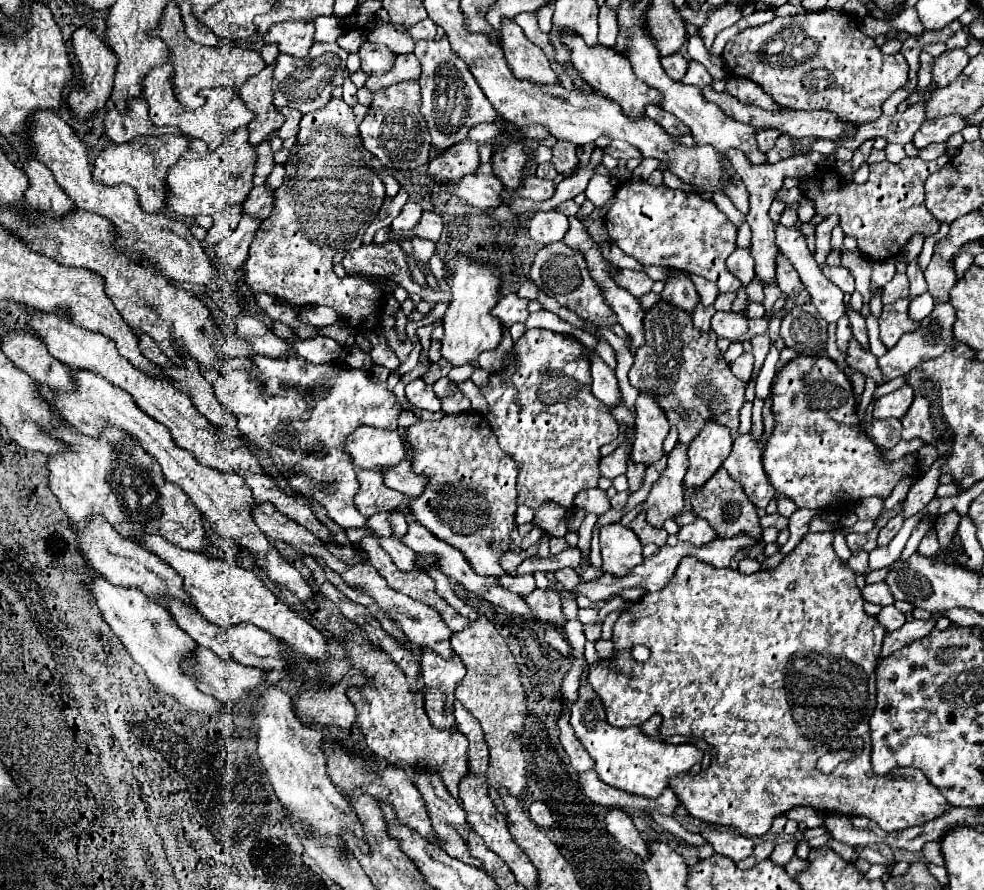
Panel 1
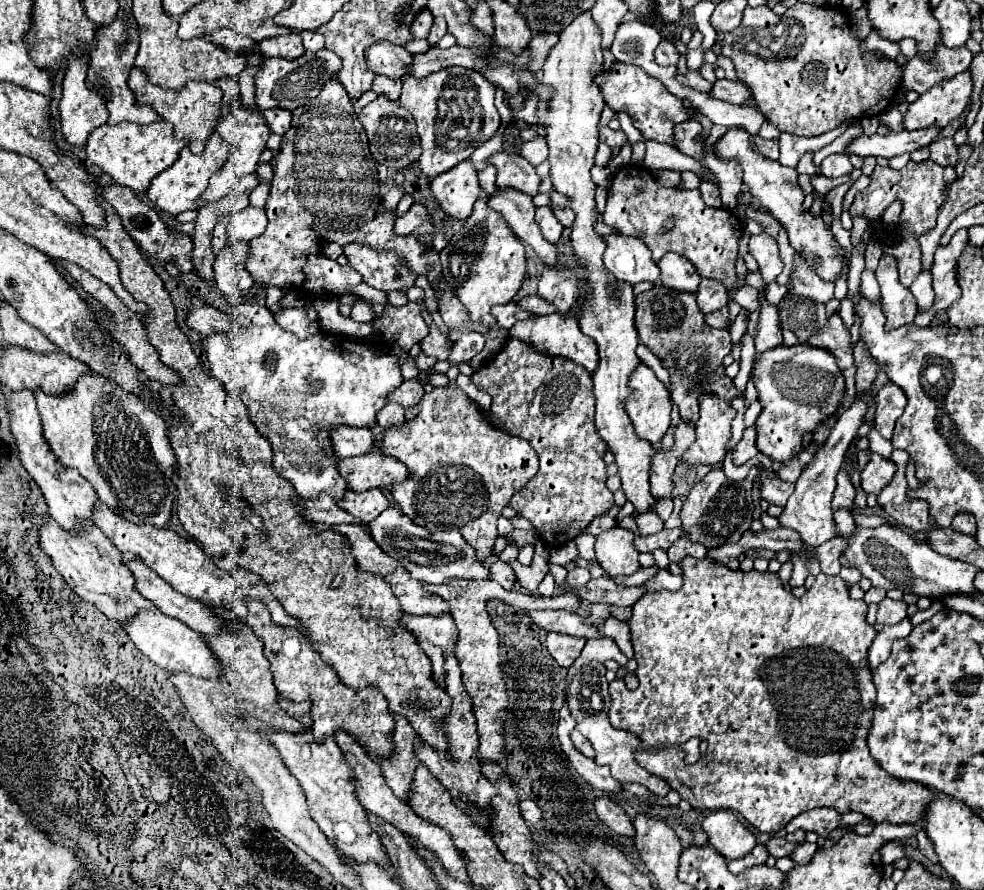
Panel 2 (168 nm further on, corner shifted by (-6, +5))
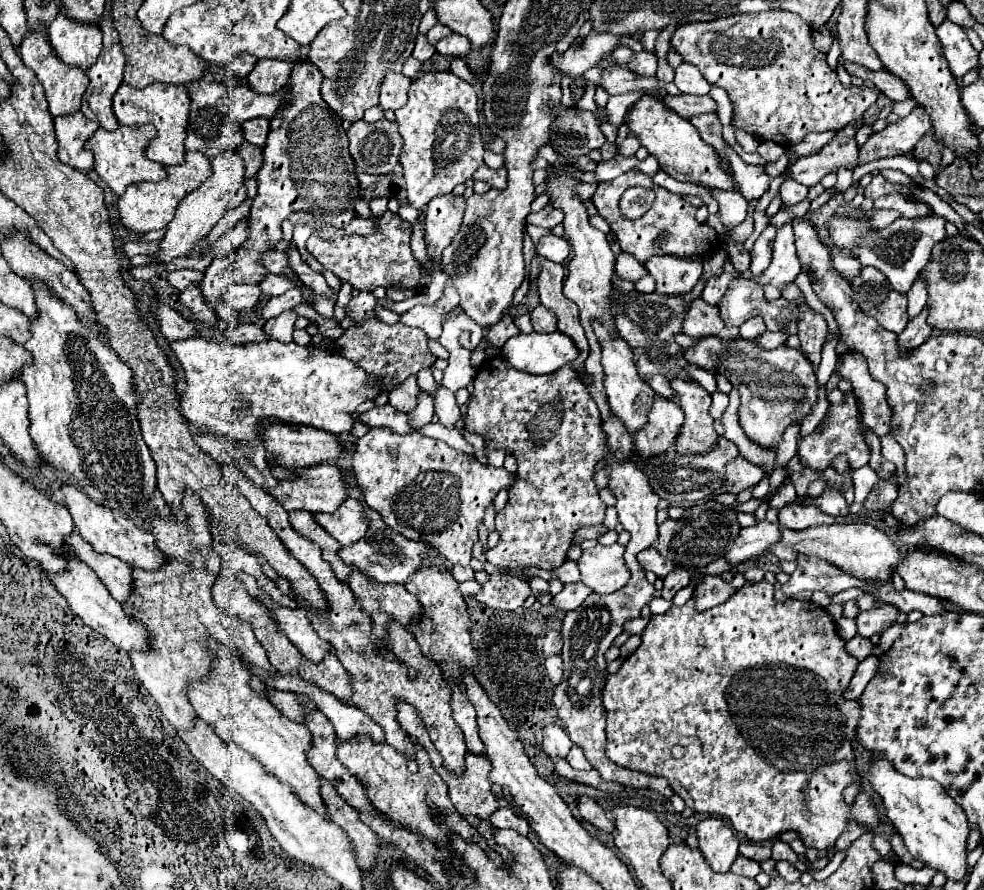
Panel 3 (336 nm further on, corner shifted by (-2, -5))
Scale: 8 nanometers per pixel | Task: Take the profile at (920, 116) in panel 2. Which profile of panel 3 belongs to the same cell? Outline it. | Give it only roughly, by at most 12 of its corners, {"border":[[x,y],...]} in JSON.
{"border":[[922,106],[872,134],[860,164],[908,154],[932,124]]}

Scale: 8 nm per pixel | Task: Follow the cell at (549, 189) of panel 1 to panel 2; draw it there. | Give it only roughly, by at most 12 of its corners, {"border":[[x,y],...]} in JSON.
{"border":[[496,152],[498,188],[536,196],[540,178],[518,154]]}

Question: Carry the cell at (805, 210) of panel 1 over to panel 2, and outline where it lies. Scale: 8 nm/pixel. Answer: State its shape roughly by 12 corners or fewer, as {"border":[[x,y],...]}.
{"border":[[849,181],[832,189],[825,201],[833,212],[843,211],[844,196],[853,183]]}

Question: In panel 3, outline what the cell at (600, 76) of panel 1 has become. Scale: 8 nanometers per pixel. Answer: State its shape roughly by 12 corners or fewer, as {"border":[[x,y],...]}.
{"border":[[644,94],[630,132],[672,178],[734,188],[688,120]]}

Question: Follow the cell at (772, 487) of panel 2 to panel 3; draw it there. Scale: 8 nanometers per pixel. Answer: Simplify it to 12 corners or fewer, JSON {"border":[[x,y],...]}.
{"border":[[786,504],[778,522],[804,530],[834,524],[836,518],[818,506]]}

